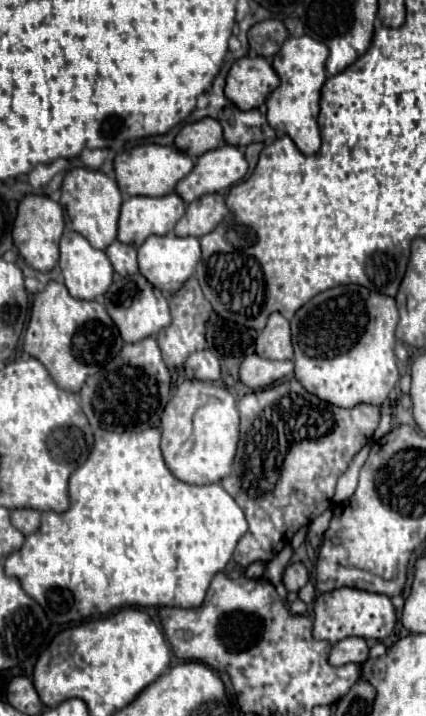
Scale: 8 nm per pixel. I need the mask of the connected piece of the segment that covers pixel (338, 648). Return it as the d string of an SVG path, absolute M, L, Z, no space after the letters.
M347 637L331 647L329 663L335 667L345 665L345 663L365 663L367 657L369 657L369 647L367 647L365 639Z

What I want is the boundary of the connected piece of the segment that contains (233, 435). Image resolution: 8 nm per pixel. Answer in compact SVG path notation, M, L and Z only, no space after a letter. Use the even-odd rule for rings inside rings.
M185 379L181 385L177 385L171 401L167 403L161 415L161 451L169 471L177 479L191 485L207 485L221 481L231 471L231 459L235 457L237 441L239 441L239 411L233 395L225 387L197 379Z

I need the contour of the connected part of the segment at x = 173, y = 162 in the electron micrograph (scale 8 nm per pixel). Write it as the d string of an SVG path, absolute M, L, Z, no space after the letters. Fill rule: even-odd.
M147 143L147 145L137 145L131 151L119 153L113 165L115 165L117 185L123 197L127 195L169 195L175 191L175 183L193 169L193 159L189 155L183 155L183 151L175 147Z

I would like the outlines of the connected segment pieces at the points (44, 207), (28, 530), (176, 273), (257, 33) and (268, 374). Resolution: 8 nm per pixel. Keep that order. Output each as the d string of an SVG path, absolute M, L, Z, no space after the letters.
M27 195L17 207L17 217L13 223L13 243L21 257L37 271L51 271L59 259L59 237L63 233L63 209L59 203L45 195Z
M15 509L15 511L11 511L11 523L23 535L31 535L39 527L39 511L35 511L35 509Z
M151 235L139 249L139 273L159 291L163 293L175 293L195 271L197 261L201 259L201 247L197 237L171 237L171 235Z
M267 19L267 21L261 21L261 23L255 23L249 33L249 47L259 55L259 57L265 57L265 59L271 59L279 47L285 43L287 39L287 29L281 21L277 19Z
M253 353L253 355L245 357L245 361L241 363L239 379L243 385L247 385L251 389L259 389L259 387L267 387L267 385L283 379L291 371L293 371L291 361L269 361L269 359L261 359L259 355Z

